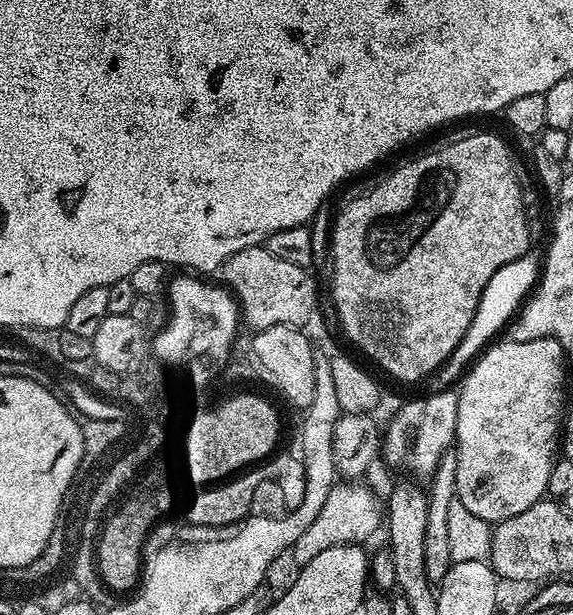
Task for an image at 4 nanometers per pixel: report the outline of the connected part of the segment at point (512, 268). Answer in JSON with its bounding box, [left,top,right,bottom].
[430,249,542,388]

